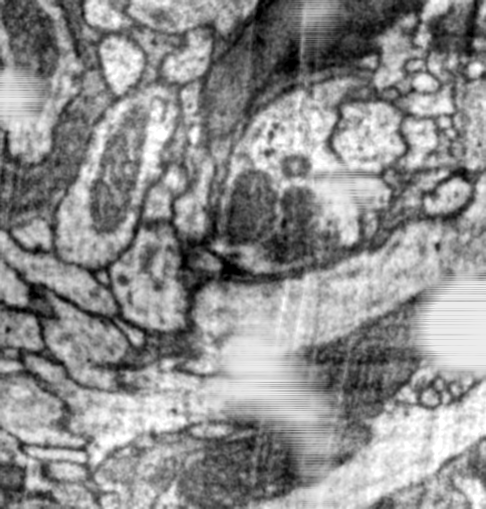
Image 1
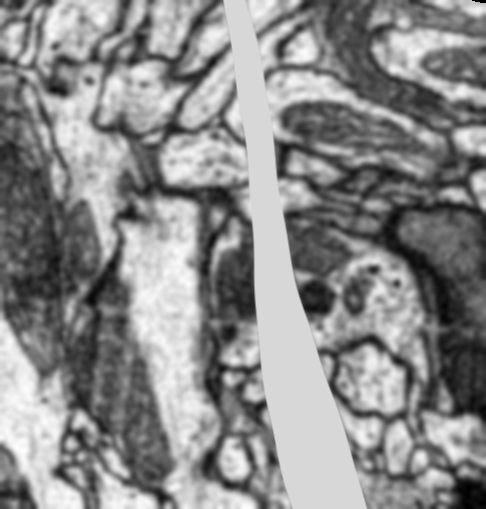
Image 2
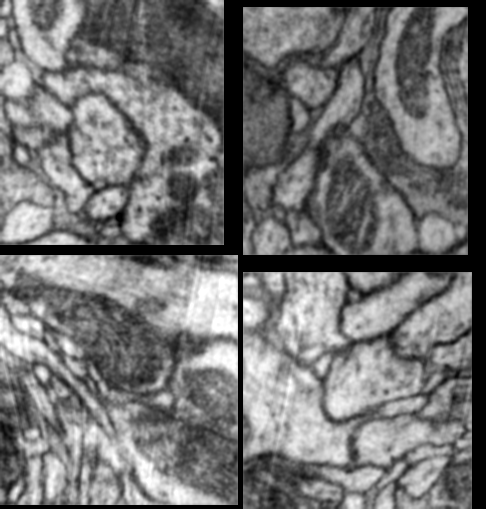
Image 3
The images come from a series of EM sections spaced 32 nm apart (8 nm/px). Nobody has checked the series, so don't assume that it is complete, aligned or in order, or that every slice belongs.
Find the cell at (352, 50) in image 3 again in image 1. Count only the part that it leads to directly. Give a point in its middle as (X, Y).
(103, 4)

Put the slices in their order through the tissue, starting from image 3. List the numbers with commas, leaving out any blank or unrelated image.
3, 2, 1

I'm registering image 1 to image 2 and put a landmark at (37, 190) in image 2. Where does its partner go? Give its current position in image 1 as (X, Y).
(219, 455)

